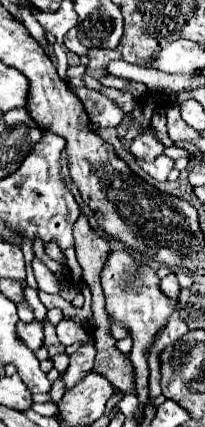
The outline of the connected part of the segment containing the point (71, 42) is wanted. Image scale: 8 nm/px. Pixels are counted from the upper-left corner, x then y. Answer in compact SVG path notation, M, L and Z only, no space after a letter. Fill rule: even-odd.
M71 28L71 30L63 36L63 44L65 44L65 48L67 48L69 52L73 52L73 54L77 54L77 56L87 54L87 48L79 42L79 38L77 38L77 30L75 30L75 28Z

